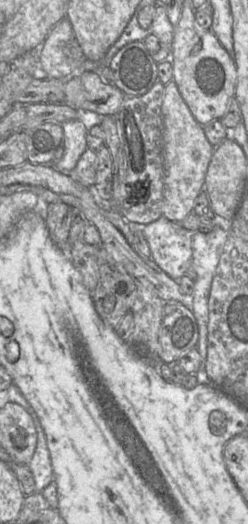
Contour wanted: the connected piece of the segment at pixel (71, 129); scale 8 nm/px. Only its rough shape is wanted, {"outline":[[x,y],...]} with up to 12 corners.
{"outline":[[81,117],[66,121],[63,157],[51,165],[72,174],[88,148],[89,122]]}

